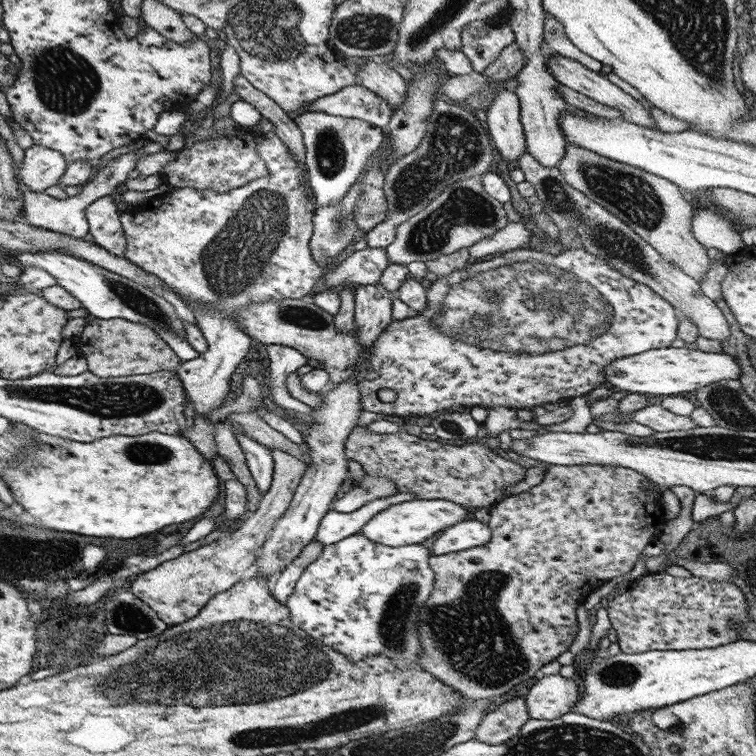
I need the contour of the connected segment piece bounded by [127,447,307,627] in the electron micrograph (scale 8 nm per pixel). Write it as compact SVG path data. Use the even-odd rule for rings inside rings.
M276 447L271 448L271 454L274 470L270 488L261 498L257 510L250 513L236 531L221 536L212 544L164 561L156 568L140 573L128 582L127 589L144 604L153 608L158 618L168 627L194 618L215 594L230 590L240 581L244 570L250 568L257 560L272 527L290 507L307 464L302 459Z

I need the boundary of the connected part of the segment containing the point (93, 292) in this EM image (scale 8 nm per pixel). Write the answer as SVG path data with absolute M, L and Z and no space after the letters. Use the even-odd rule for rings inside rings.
M60 250L52 252L21 252L16 256L26 268L42 268L51 274L58 286L68 290L88 311L90 318L123 319L144 324L151 329L182 361L192 361L200 354L188 343L187 328L174 306L162 294L155 293L132 280L99 268L96 264Z

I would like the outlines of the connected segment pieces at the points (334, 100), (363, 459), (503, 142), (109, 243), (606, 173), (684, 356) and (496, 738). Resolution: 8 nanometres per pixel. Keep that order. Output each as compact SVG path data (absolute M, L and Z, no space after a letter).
M358 83L344 87L330 96L310 101L302 109L302 114L310 112L366 120L381 128L387 126L394 114L392 106L384 98Z
M360 425L354 426L350 436L346 438L345 453L346 458L359 462L366 473L376 477L388 477L390 481L394 481L398 493L412 492L416 499L446 499L471 510L484 507L490 508L499 504L502 499L509 496L504 494L504 489L518 483L518 481L522 481L527 472L527 469L522 465L498 456L492 448L480 443L466 443L458 447L439 439L435 441L423 440L406 431L380 434Z
M504 89L492 96L492 104L487 110L487 121L484 125L494 140L494 146L511 167L527 152L520 116L520 100L514 92Z
M104 196L90 203L90 206L86 207L85 215L93 242L118 257L124 257L126 250L124 227L111 196Z
M566 142L566 154L557 167L572 188L586 194L592 202L600 204L625 222L663 258L672 260L674 267L687 273L698 284L706 277L712 260L708 257L707 248L692 234L695 204L682 197L684 191L677 184L640 168L610 160L586 148L578 148L570 142Z
M660 348L641 354L616 358L604 367L605 386L616 391L647 396L670 396L698 390L712 383L739 379L742 374L739 360L728 354L706 353L696 348Z
M517 696L499 705L497 710L485 713L474 731L473 739L494 745L509 742L528 719L530 714L526 708L526 696Z

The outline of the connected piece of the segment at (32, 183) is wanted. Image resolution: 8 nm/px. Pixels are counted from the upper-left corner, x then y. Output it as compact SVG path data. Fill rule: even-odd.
M33 144L24 154L18 176L32 192L44 193L46 188L57 185L68 167L68 162L60 152L40 144Z

